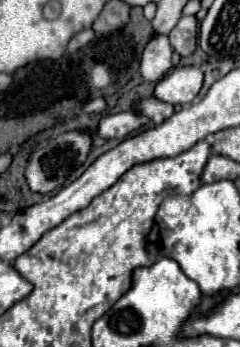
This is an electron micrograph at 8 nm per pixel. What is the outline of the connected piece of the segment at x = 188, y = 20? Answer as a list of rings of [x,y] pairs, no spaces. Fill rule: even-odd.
[[[184,16],[174,32],[170,32],[170,44],[180,56],[190,56],[196,48],[196,38],[198,38],[198,22],[194,16]]]

